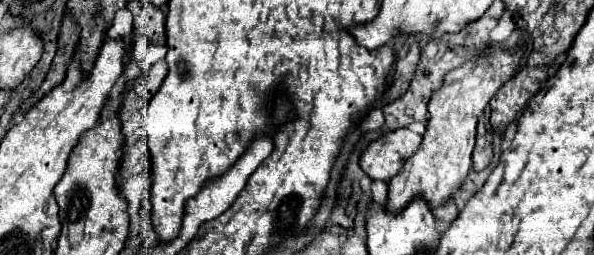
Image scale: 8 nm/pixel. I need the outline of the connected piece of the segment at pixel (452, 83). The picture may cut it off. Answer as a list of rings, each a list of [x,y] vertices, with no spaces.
[[[518,43],[518,49],[502,49],[500,45],[490,45],[484,49],[484,53],[452,69],[444,77],[442,87],[432,93],[432,99],[428,103],[430,121],[426,125],[422,145],[414,155],[410,155],[410,159],[406,159],[406,163],[402,163],[402,171],[394,175],[388,185],[390,213],[402,211],[416,195],[422,195],[428,201],[430,209],[434,209],[460,189],[464,177],[472,169],[472,149],[476,141],[478,117],[484,113],[496,91],[514,77],[522,47],[524,43]]]

